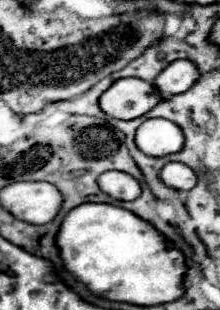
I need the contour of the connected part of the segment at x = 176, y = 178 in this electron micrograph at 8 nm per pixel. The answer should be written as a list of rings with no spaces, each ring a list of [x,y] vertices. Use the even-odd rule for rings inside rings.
[[[169,162],[161,170],[161,180],[175,190],[191,190],[197,184],[197,174],[181,162]]]

